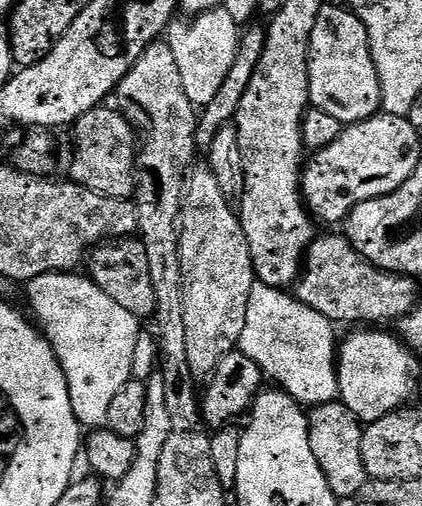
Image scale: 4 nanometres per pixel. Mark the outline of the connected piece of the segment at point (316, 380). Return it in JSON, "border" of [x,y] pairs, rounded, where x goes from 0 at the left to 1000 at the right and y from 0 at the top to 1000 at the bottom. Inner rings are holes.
{"border":[[[602,553],[564,692],[602,709],[626,743],[652,747],[666,759],[659,763],[718,804],[773,800],[806,787],[799,737],[803,678],[791,650],[791,636],[727,607],[701,585]]]}

